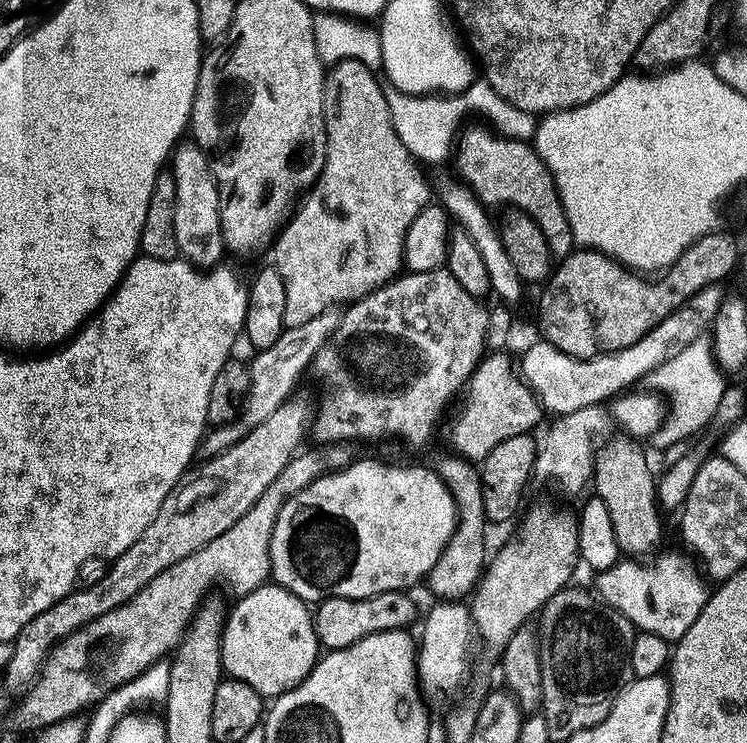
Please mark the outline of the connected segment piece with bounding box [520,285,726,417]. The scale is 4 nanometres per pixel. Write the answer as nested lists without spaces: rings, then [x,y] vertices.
[[[721,285],[707,287],[696,294],[686,306],[679,308],[670,318],[660,323],[646,338],[642,338],[641,342],[597,359],[572,359],[549,342],[540,340],[525,354],[522,362],[520,361],[521,377],[535,392],[541,405],[549,413],[556,412],[557,417],[607,405],[609,401],[631,391],[632,386],[645,381],[647,376],[657,371],[665,362],[676,358],[680,351],[692,342],[702,338],[713,327],[718,313],[721,312],[721,306],[726,299],[724,290]]]

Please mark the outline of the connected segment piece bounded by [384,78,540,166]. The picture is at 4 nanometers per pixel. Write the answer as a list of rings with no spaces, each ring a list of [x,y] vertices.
[[[477,79],[467,91],[457,94],[439,96],[412,96],[391,84],[385,85],[384,93],[386,102],[390,108],[391,121],[394,122],[395,132],[402,140],[402,144],[413,156],[413,159],[427,164],[442,164],[451,159],[454,146],[461,130],[467,123],[468,116],[484,118],[497,135],[506,137],[512,141],[531,143],[535,141],[539,128],[539,117],[533,113],[519,110],[504,98],[491,86],[488,80]]]

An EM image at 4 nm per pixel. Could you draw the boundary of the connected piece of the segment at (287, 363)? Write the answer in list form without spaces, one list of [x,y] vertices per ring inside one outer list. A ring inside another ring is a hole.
[[[331,308],[325,314],[303,326],[285,329],[285,332],[278,340],[277,345],[255,355],[256,360],[251,361],[251,386],[246,393],[246,403],[242,408],[242,423],[237,422],[227,426],[216,426],[205,435],[202,445],[202,452],[205,457],[211,458],[220,456],[226,450],[233,448],[239,440],[243,440],[246,429],[251,430],[262,426],[266,418],[270,418],[283,404],[287,404],[293,397],[293,392],[302,376],[313,367],[318,353],[328,344],[328,340],[337,332],[338,326],[343,320],[343,311]],[[245,407],[245,408],[244,408]],[[242,424],[245,424],[243,428]]]

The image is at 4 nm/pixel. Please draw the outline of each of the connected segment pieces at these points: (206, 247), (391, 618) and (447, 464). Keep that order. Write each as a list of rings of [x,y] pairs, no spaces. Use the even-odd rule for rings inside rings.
[[[184,142],[170,160],[170,171],[178,186],[178,207],[174,209],[174,234],[178,234],[178,250],[189,264],[201,270],[211,270],[226,256],[222,230],[220,191],[208,156],[199,144]],[[189,143],[189,144],[188,144]]]
[[[387,592],[365,600],[334,598],[324,601],[314,612],[321,649],[337,652],[346,650],[374,634],[411,629],[411,624],[416,620],[416,604],[410,597],[408,592]]]
[[[463,458],[444,460],[438,465],[440,477],[444,485],[452,492],[456,506],[460,510],[460,522],[456,534],[448,548],[442,554],[438,566],[426,581],[427,587],[432,587],[432,592],[444,602],[464,602],[476,592],[484,577],[486,565],[490,560],[488,552],[488,531],[490,525],[486,518],[486,502],[484,501],[484,487],[480,481],[480,474],[475,463]]]

